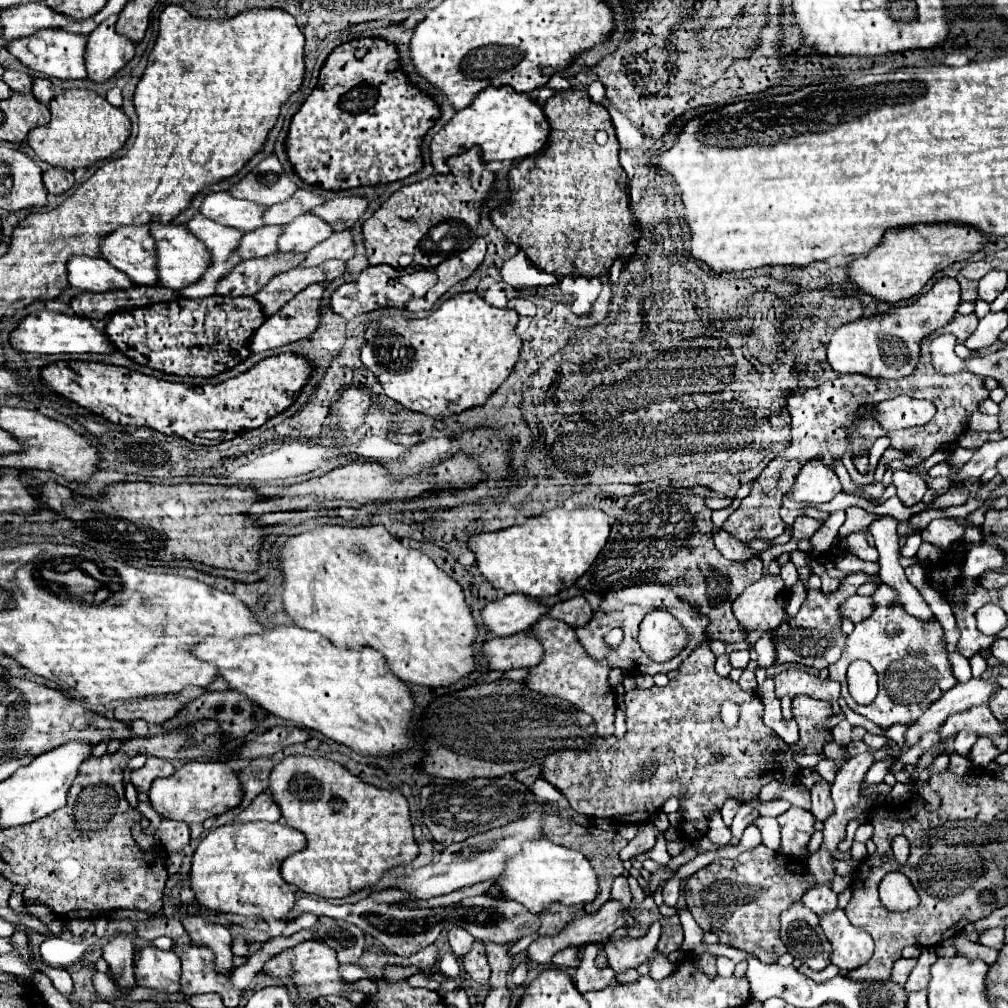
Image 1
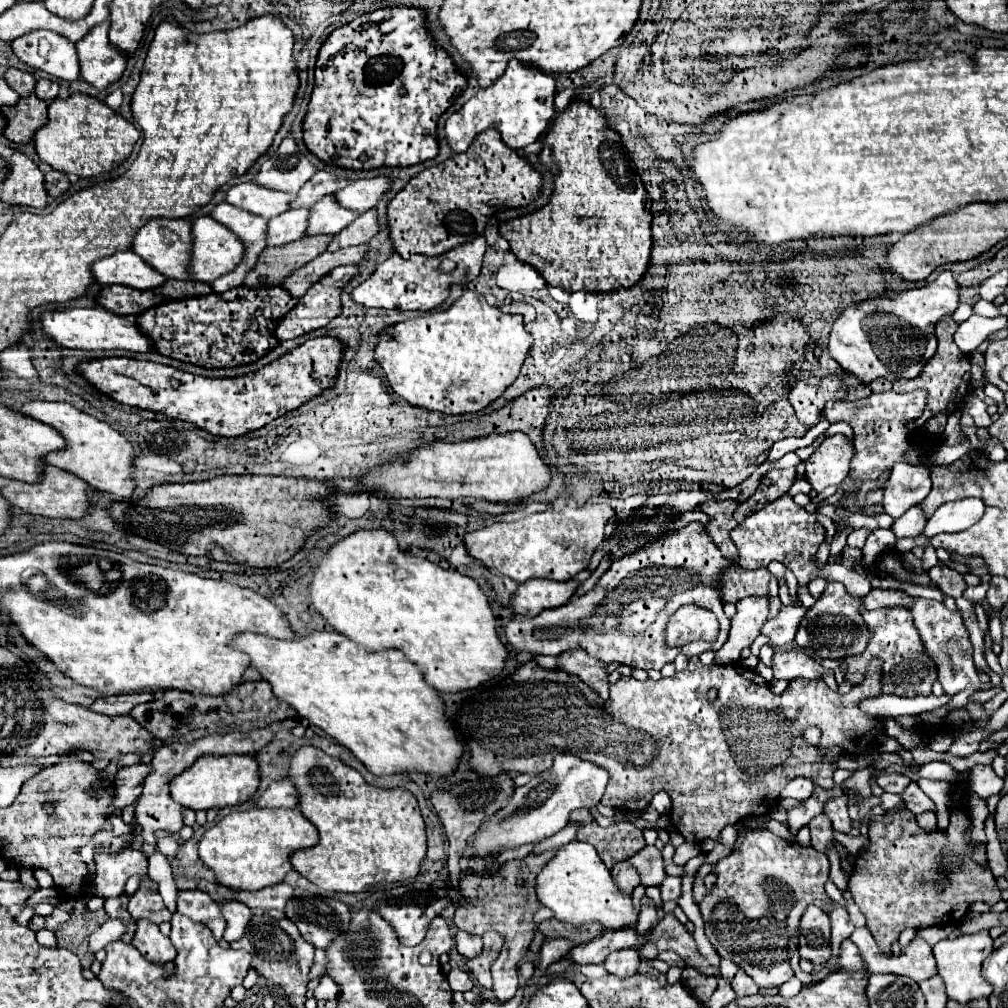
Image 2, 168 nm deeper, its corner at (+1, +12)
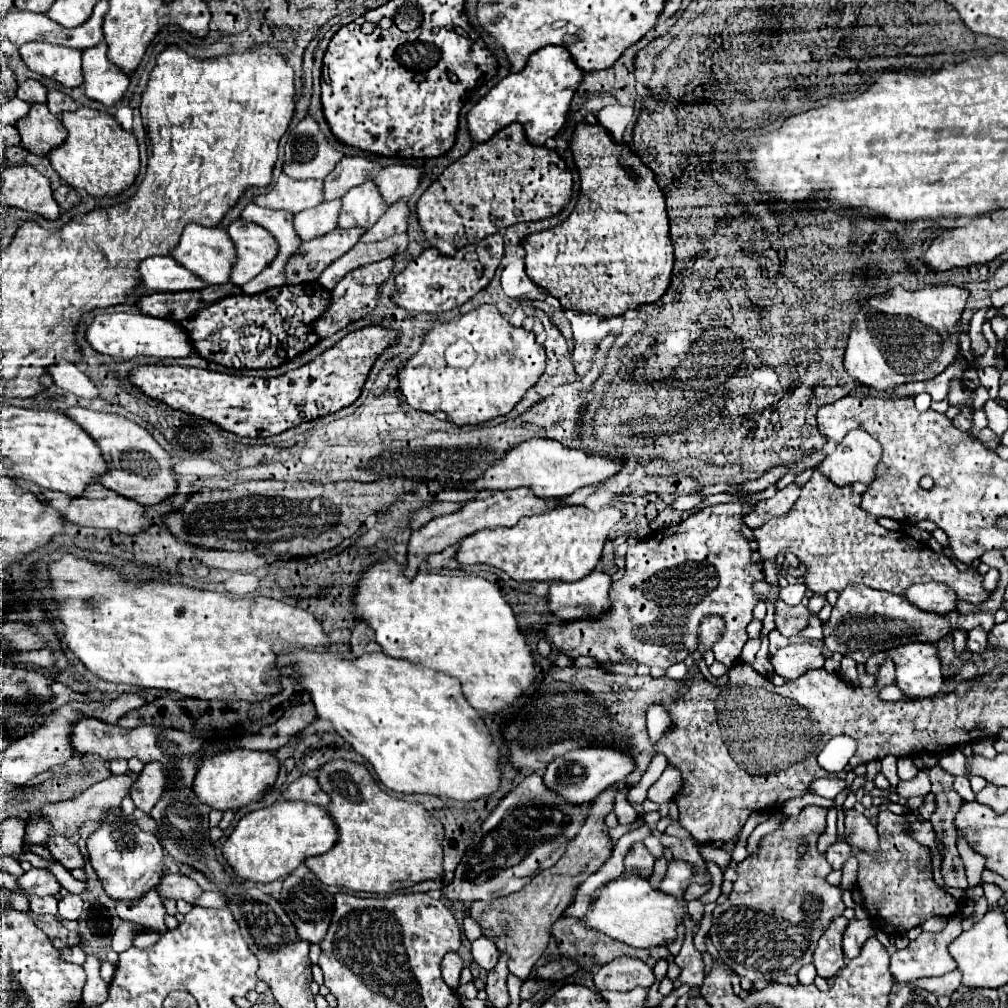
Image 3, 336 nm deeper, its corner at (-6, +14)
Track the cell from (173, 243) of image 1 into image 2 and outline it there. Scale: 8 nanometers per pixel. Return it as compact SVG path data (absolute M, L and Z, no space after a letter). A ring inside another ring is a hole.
M200 216L192 222L194 254L190 274L200 282L214 282L232 272L244 258L244 244L226 226L210 216Z

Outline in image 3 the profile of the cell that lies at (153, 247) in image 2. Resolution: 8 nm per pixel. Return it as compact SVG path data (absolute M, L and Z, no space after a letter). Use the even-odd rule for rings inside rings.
M187 224L181 242L169 252L175 262L179 262L183 268L193 272L197 278L201 278L205 284L225 284L229 282L229 270L235 262L235 250L233 242L229 240L227 232L221 228L207 228L201 224Z

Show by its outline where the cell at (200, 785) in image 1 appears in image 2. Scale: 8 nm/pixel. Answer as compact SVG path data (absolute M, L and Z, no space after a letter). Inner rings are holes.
M200 756L194 766L190 766L170 782L170 794L184 808L210 810L242 804L254 796L258 786L260 772L254 756Z

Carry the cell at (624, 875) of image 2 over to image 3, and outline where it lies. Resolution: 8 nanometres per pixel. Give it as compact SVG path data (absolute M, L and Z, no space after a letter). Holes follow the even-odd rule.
M637 842L631 846L629 854L625 856L625 870L633 872L633 870L653 870L653 856L649 854L649 850L643 846L643 842Z

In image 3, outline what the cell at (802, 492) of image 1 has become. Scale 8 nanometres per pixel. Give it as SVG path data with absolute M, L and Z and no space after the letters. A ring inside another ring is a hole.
M851 430L819 466L817 470L825 474L835 486L847 486L851 482L871 482L875 478L875 466L881 458L881 446L871 438L871 434L865 434L865 430Z

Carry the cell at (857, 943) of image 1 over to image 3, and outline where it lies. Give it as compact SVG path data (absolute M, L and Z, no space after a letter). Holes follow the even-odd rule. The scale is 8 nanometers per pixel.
M953 916L948 921L947 926L943 932L939 934L933 934L933 932L921 932L917 940L909 942L907 948L903 950L895 950L891 954L891 964L889 964L889 970L893 974L893 978L897 982L913 982L917 978L931 978L931 976L943 976L947 972L953 972L957 968L957 964L953 962L953 958L949 956L947 952L947 946L953 938L957 938L961 934L961 916Z

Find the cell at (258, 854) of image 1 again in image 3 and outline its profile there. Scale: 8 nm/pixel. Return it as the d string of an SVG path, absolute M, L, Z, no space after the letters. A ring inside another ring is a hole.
M277 800L267 808L245 814L223 844L223 856L233 872L251 882L273 882L289 876L305 858L325 854L337 842L331 816L317 804Z

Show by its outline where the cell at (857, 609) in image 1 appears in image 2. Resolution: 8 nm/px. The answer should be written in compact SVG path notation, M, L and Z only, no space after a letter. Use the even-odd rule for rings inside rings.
M874 588L868 596L864 596L866 610L878 610L878 608L912 608L914 598L908 596L902 590L878 590Z

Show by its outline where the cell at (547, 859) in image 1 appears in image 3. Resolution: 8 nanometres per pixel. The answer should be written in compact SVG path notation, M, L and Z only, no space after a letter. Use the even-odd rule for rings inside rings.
M621 876L615 880L605 882L599 888L599 898L589 904L589 910L583 916L583 922L615 940L621 940L635 948L649 948L649 946L665 946L669 940L675 938L675 926L683 918L683 908L677 900L661 890L653 890L647 880L641 876Z

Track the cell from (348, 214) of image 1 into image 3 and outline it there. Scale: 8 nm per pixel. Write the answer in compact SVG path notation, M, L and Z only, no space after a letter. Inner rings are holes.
M391 164L391 166L385 166L381 174L373 178L373 182L375 186L379 186L379 194L383 196L383 200L387 204L393 204L413 194L415 188L419 186L419 178L421 178L419 168L413 168L407 164Z

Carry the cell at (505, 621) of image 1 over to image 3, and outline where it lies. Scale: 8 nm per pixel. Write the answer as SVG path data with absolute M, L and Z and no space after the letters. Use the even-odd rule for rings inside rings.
M593 570L577 582L551 582L547 604L553 616L561 620L591 618L609 608L611 576Z

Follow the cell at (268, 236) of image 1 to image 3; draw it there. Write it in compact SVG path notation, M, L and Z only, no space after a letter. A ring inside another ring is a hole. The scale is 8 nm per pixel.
M333 200L333 202L321 202L315 208L293 214L293 228L297 230L297 236L301 240L311 240L331 232L337 226L339 208L341 200Z

